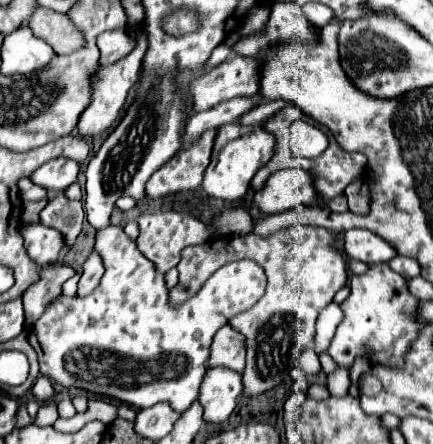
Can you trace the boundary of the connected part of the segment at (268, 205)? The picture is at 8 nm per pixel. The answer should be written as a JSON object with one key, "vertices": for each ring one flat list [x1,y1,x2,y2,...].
{"vertices":[[301,167,279,169,275,171,263,185,261,191,255,193,255,205,265,215,283,213,295,207,321,205,317,189,307,171]]}

